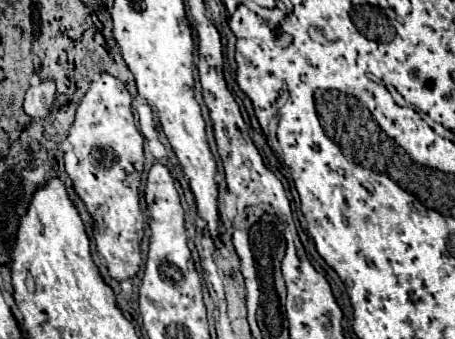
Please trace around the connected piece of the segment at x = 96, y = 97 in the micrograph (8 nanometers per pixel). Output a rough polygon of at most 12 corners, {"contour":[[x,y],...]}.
{"contour":[[108,73],[78,105],[64,171],[118,283],[140,269],[144,137]]}

